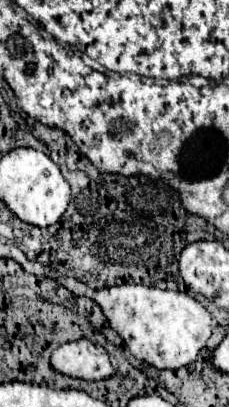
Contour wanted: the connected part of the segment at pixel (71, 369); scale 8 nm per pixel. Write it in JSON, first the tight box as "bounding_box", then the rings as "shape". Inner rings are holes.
{"bounding_box":[50,339,114,381],"shape":[[[78,339],[56,347],[50,355],[50,365],[62,375],[86,381],[100,381],[114,375],[108,353],[88,339]]]}

